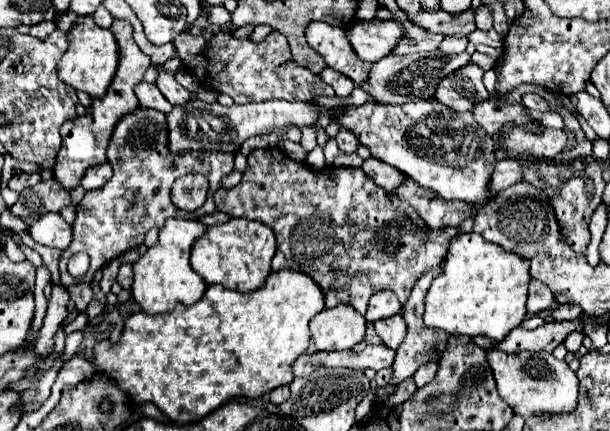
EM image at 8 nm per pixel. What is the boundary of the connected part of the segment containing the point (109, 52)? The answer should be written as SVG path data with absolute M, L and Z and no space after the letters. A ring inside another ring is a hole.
M78 16L78 20L72 24L68 36L68 50L60 58L56 72L58 78L66 84L70 84L74 90L86 92L90 98L100 98L108 90L108 84L112 82L112 76L116 74L118 64L118 48L116 38L110 30L104 30L96 26L92 16Z

